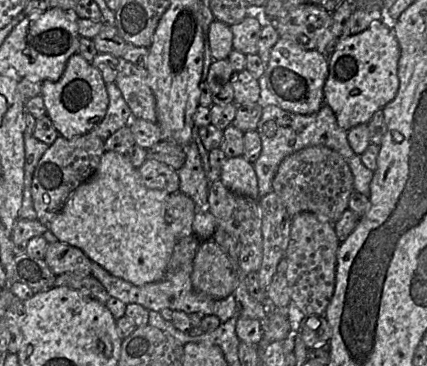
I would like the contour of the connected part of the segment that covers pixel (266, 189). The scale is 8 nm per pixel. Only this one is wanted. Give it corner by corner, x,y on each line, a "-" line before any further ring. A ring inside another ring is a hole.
324,102
321,108
309,115
302,115
286,111
277,104
264,104
262,116
256,131
258,132
262,149
258,159
254,162
254,170
258,181
258,195
260,198
273,191
272,181
280,163
289,155
311,146
326,146
339,153
350,167
354,178
354,190
369,197
370,182
373,172
361,161
349,142
348,131
338,125
336,116
330,106

